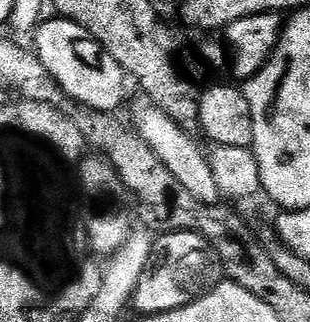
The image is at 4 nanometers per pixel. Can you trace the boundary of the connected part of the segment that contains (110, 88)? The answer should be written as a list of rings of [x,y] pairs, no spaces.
[[[56,16],[54,20],[44,20],[35,31],[33,49],[41,63],[73,100],[97,111],[114,114],[123,101],[123,68],[117,63],[117,59],[113,59],[113,55],[103,50],[101,43],[95,41],[93,35],[89,35],[89,31],[85,31],[85,27],[61,16]]]

